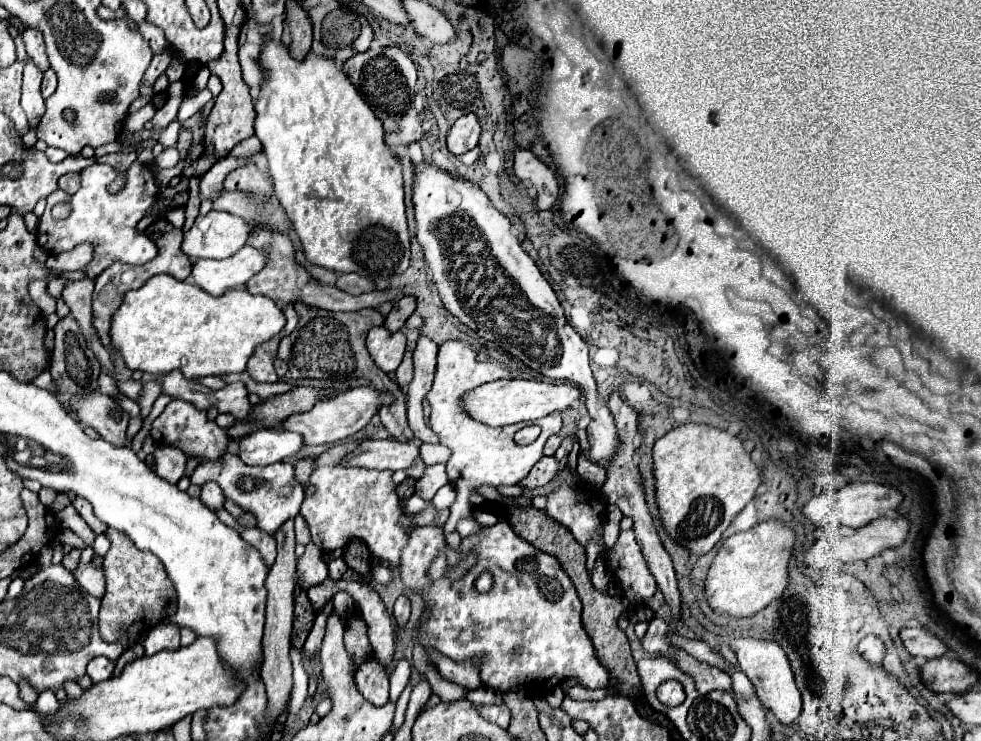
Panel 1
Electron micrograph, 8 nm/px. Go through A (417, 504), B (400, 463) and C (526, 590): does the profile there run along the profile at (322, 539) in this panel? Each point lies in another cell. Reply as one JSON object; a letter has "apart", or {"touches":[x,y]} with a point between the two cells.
{"A":{"touches":[400,507]},"B":{"touches":[362,466]},"C":{"touches":[403,549]}}

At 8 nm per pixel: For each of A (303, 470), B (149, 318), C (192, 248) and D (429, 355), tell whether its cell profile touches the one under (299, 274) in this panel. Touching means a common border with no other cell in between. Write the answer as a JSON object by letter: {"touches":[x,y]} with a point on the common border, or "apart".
{"A":"apart","B":{"touches":[264,295]},"C":{"touches":[249,235]},"D":"apart"}

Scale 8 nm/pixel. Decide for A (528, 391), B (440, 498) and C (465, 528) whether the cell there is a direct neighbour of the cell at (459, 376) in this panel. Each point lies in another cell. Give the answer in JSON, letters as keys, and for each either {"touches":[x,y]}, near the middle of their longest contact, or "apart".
{"A":{"touches":[483,421]},"B":{"touches":[455,494]},"C":{"touches":[462,519]}}

